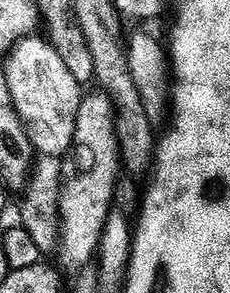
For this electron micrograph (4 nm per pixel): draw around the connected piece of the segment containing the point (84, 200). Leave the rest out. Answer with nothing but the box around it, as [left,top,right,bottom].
[61,90,123,270]

